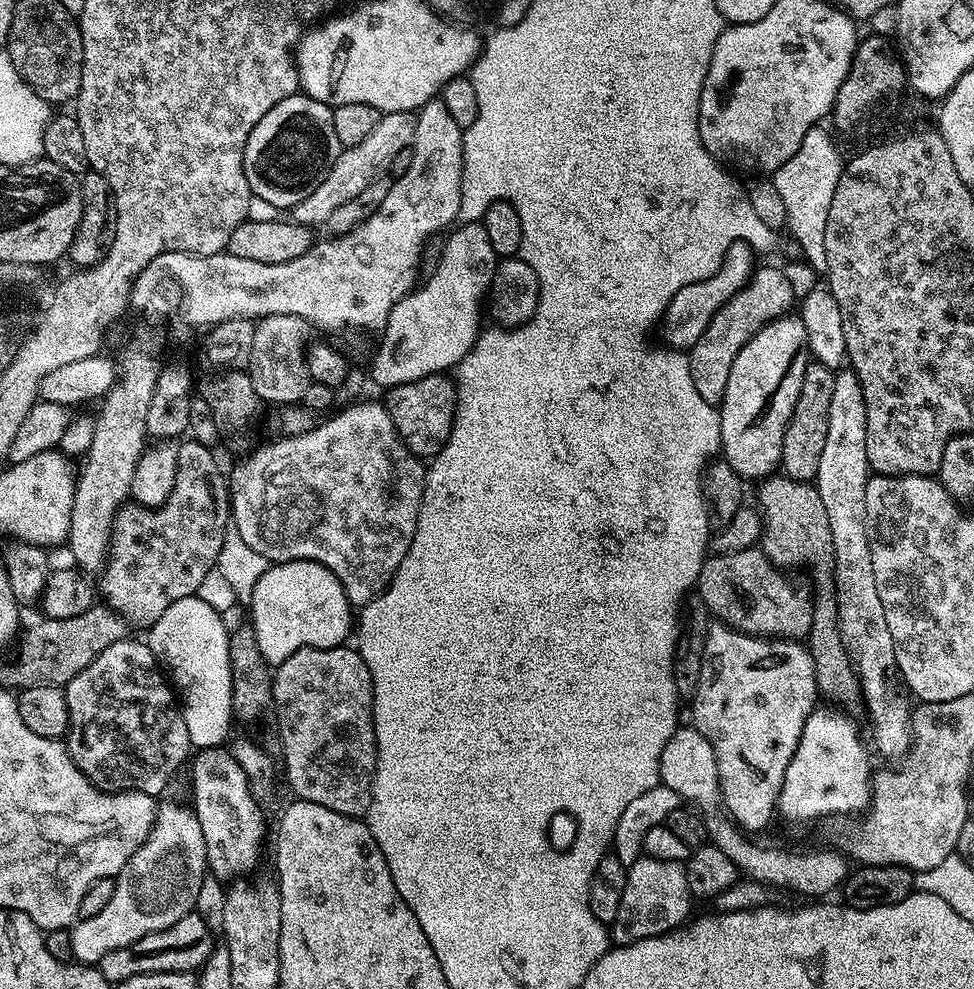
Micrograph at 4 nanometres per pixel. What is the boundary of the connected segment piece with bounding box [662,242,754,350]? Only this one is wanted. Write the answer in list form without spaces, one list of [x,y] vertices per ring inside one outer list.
[[[735,242],[729,245],[718,270],[710,274],[710,278],[694,282],[690,286],[682,286],[674,294],[674,298],[668,303],[667,310],[662,317],[664,324],[663,343],[673,350],[690,350],[702,338],[706,326],[718,314],[720,307],[728,302],[738,290],[742,290],[748,285],[748,280],[752,277],[754,263],[752,264],[752,252],[747,248],[747,243]]]

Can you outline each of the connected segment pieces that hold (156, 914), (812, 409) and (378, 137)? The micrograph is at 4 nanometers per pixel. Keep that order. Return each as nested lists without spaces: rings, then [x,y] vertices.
[[[161,803],[148,839],[116,875],[114,895],[102,911],[77,919],[71,925],[73,961],[85,966],[99,965],[110,950],[133,944],[146,934],[174,926],[178,918],[193,911],[208,870],[207,850],[203,844],[202,827],[193,809],[180,804]]]
[[[810,362],[804,367],[802,390],[798,390],[798,402],[794,402],[794,414],[790,414],[790,422],[782,438],[782,454],[779,462],[783,475],[789,476],[792,480],[812,482],[816,479],[818,458],[822,458],[822,446],[826,446],[826,426],[830,426],[830,398],[834,394],[835,377],[836,372],[833,369],[815,362]]]
[[[383,113],[378,126],[374,126],[374,131],[363,142],[358,142],[358,146],[350,146],[341,151],[330,174],[326,174],[326,178],[318,186],[318,190],[314,190],[314,194],[306,194],[306,198],[302,202],[298,202],[290,209],[291,219],[309,230],[315,229],[315,224],[327,225],[331,212],[337,206],[350,202],[350,198],[355,198],[361,190],[366,190],[366,186],[370,186],[370,182],[389,175],[394,157],[401,150],[412,147],[415,129],[416,117],[413,113]]]

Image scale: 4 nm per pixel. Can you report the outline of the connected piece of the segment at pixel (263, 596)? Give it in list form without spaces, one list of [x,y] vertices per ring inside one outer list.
[[[282,560],[268,566],[253,587],[250,604],[258,650],[272,666],[300,648],[339,648],[354,628],[354,608],[348,603],[342,582],[313,560]]]

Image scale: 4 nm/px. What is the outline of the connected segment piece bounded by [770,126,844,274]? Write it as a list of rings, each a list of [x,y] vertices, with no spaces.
[[[822,126],[811,128],[793,157],[788,158],[770,178],[786,205],[787,231],[790,230],[798,244],[803,259],[818,274],[825,273],[826,221],[829,217],[831,199],[834,198],[844,165],[844,158],[841,158],[833,140],[823,128]]]

